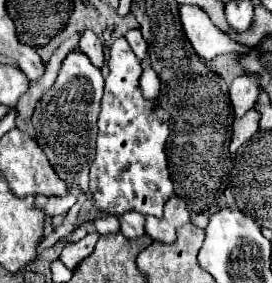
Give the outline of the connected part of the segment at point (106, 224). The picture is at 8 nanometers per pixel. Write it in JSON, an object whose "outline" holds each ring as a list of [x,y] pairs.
{"outline":[[[107,215],[107,217],[97,217],[97,219],[93,221],[93,225],[95,225],[95,229],[97,229],[97,231],[99,231],[101,235],[119,231],[119,219],[117,219],[115,215]]]}

